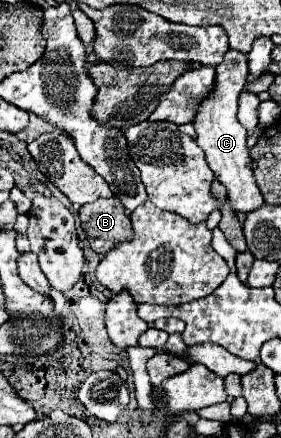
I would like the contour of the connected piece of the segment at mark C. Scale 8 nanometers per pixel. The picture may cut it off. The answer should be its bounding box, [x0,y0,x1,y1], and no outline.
[193,50,263,214]

